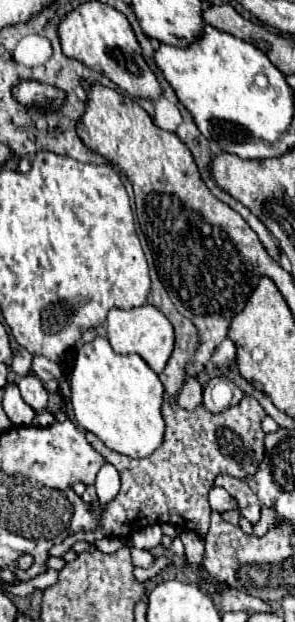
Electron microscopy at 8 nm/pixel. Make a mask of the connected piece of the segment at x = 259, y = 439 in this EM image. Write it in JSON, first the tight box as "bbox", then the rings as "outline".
{"bbox":[51,394,265,556],"outline":[[[245,394],[237,406],[231,406],[219,414],[209,412],[205,406],[199,406],[197,410],[189,412],[179,404],[165,402],[163,418],[167,424],[163,444],[143,460],[123,456],[107,448],[95,434],[87,434],[89,444],[119,470],[121,492],[113,502],[101,504],[95,496],[95,486],[87,486],[81,498],[103,508],[101,526],[95,532],[77,532],[73,536],[67,536],[59,546],[51,548],[51,556],[63,556],[79,540],[95,542],[103,536],[119,538],[119,530],[133,532],[135,528],[147,524],[169,522],[177,524],[177,528],[181,530],[191,530],[205,538],[211,516],[207,494],[213,486],[213,480],[221,474],[245,480],[247,476],[253,476],[253,472],[257,472],[257,464],[261,464],[261,456],[265,454],[265,432],[261,428],[265,410],[251,394]]]}

